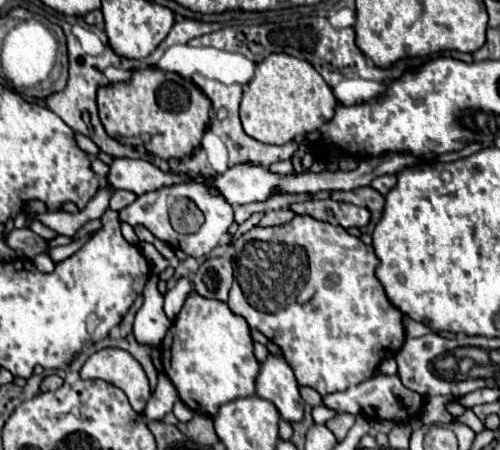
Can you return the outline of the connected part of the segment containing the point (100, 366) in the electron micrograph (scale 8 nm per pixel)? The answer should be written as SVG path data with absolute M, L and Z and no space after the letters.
M105 348L89 356L79 376L83 380L101 378L121 388L127 394L133 410L139 414L143 414L145 404L151 396L147 376L143 376L143 368L139 368L139 364L135 364L135 360L131 360L131 356L127 356L127 352L119 348Z

